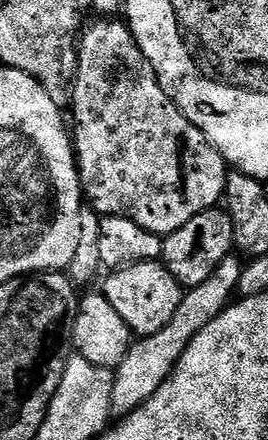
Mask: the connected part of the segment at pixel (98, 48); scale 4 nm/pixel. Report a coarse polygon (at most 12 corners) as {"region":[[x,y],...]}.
{"region":[[128,22],[77,40],[71,138],[98,216],[162,237],[227,164]]}

